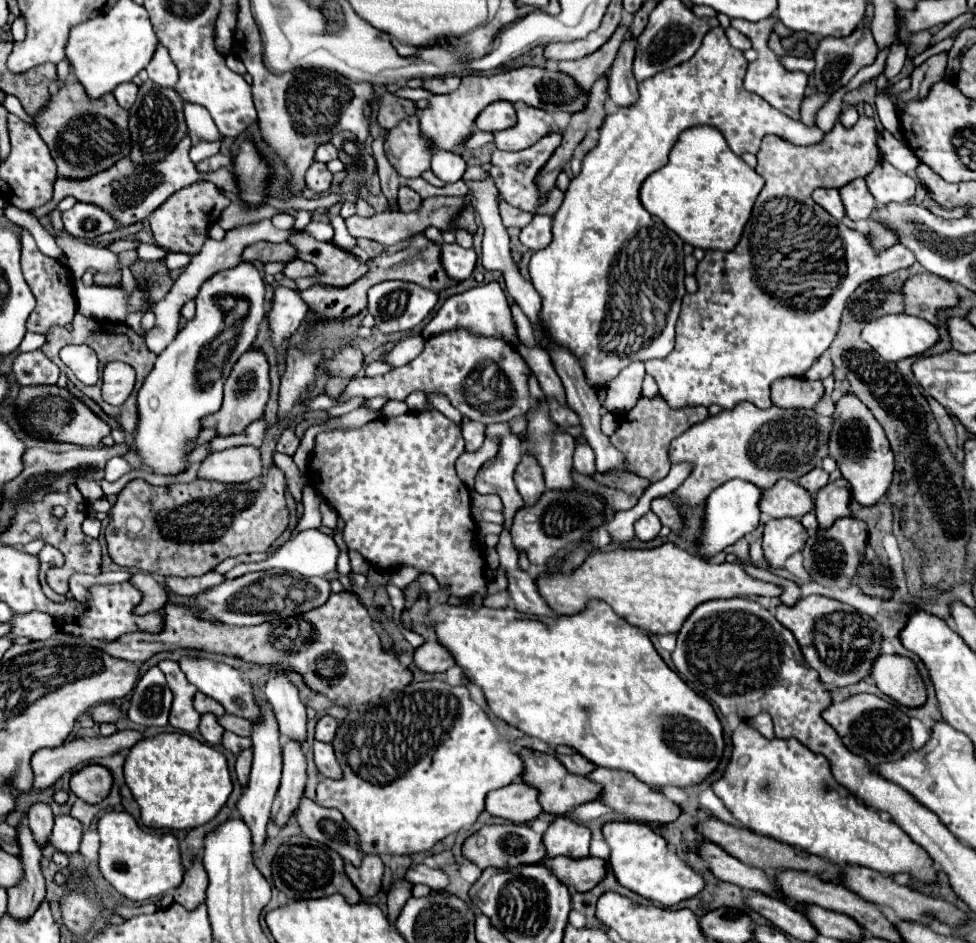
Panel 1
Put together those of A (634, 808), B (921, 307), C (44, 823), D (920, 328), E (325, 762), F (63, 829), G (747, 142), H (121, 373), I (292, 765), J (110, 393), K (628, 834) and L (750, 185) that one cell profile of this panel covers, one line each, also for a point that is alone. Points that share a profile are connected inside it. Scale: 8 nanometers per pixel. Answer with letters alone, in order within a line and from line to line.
A
B
C
D
E
F
G
H J
I
K
L

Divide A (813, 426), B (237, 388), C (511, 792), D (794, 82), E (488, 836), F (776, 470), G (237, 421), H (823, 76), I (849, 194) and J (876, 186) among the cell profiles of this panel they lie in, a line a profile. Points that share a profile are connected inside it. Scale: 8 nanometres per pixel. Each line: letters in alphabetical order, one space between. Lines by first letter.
A F
B G
C
D
E
H
I
J

